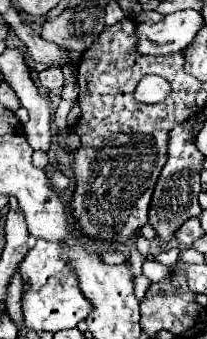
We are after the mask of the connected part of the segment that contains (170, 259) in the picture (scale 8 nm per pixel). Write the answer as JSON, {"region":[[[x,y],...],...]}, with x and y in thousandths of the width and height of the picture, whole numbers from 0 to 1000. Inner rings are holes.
{"region":[[[831,732],[758,752],[749,767],[768,770],[768,776],[787,776],[787,782],[807,788],[826,788],[855,770],[870,743],[870,732]]]}

